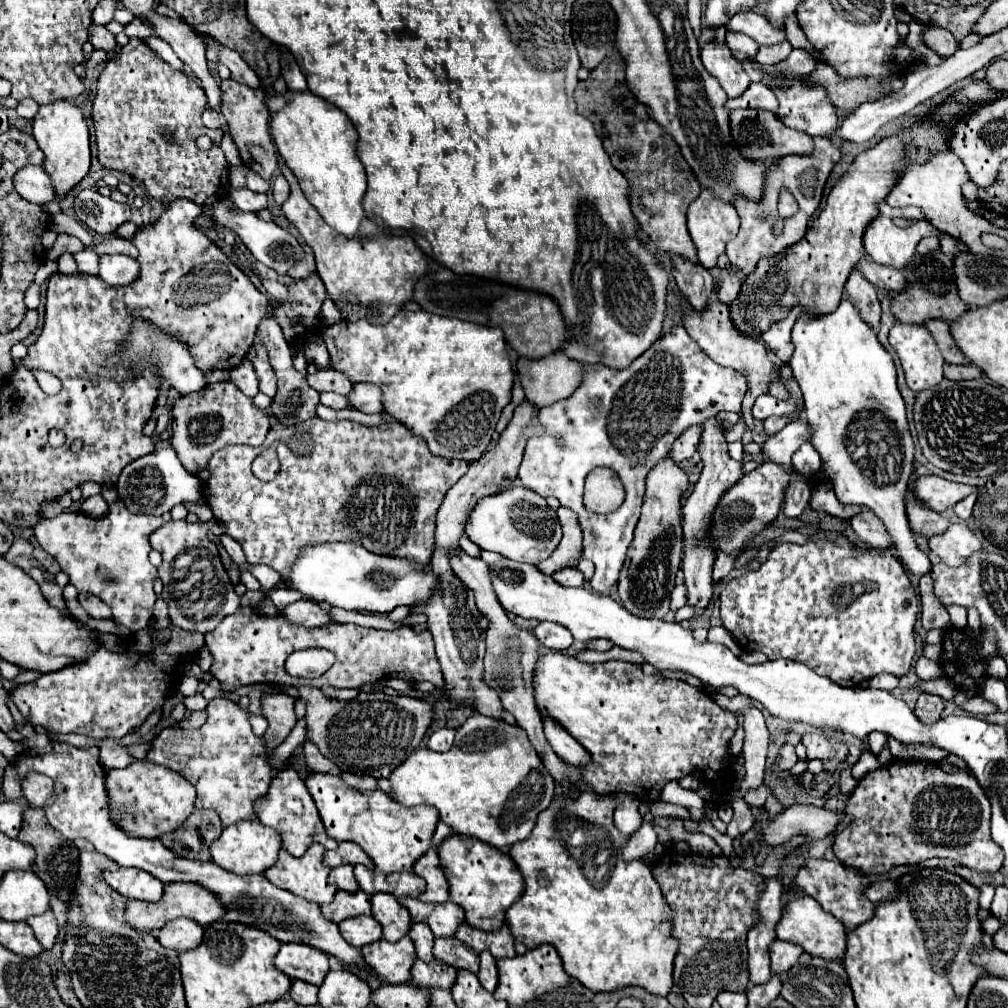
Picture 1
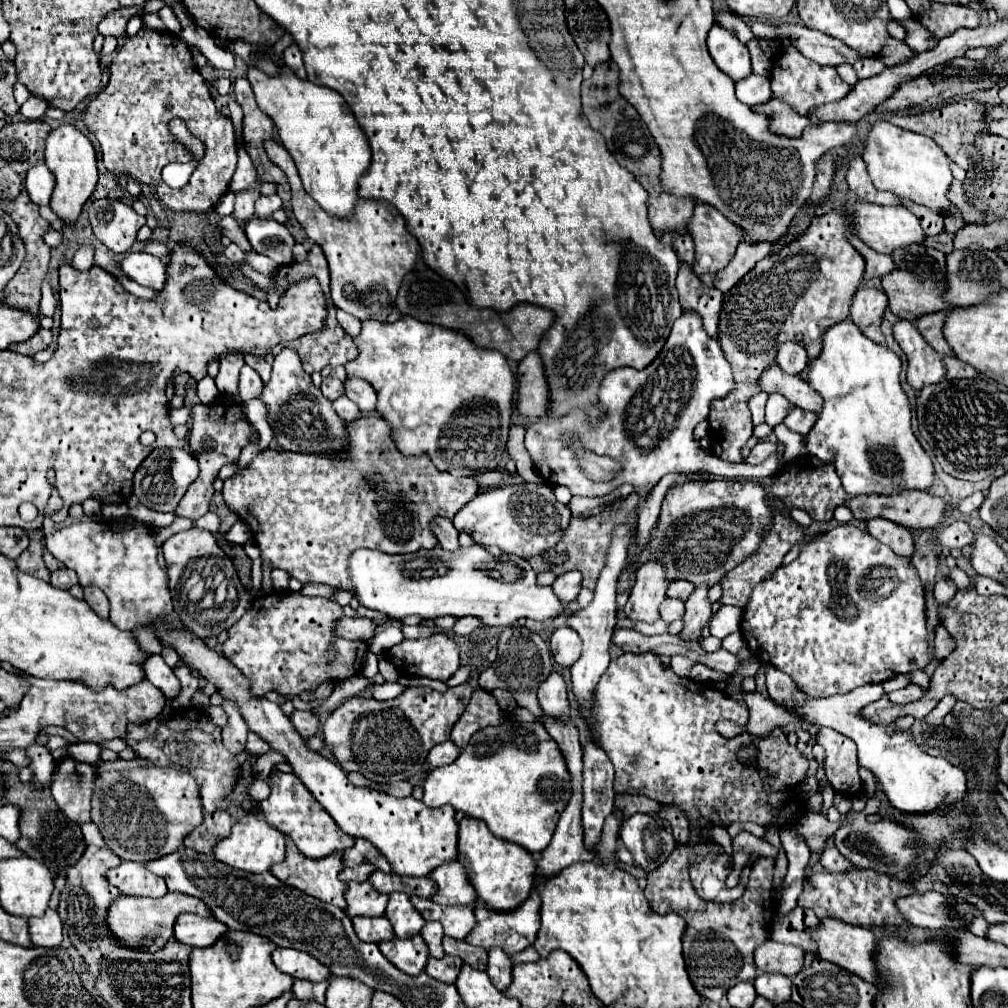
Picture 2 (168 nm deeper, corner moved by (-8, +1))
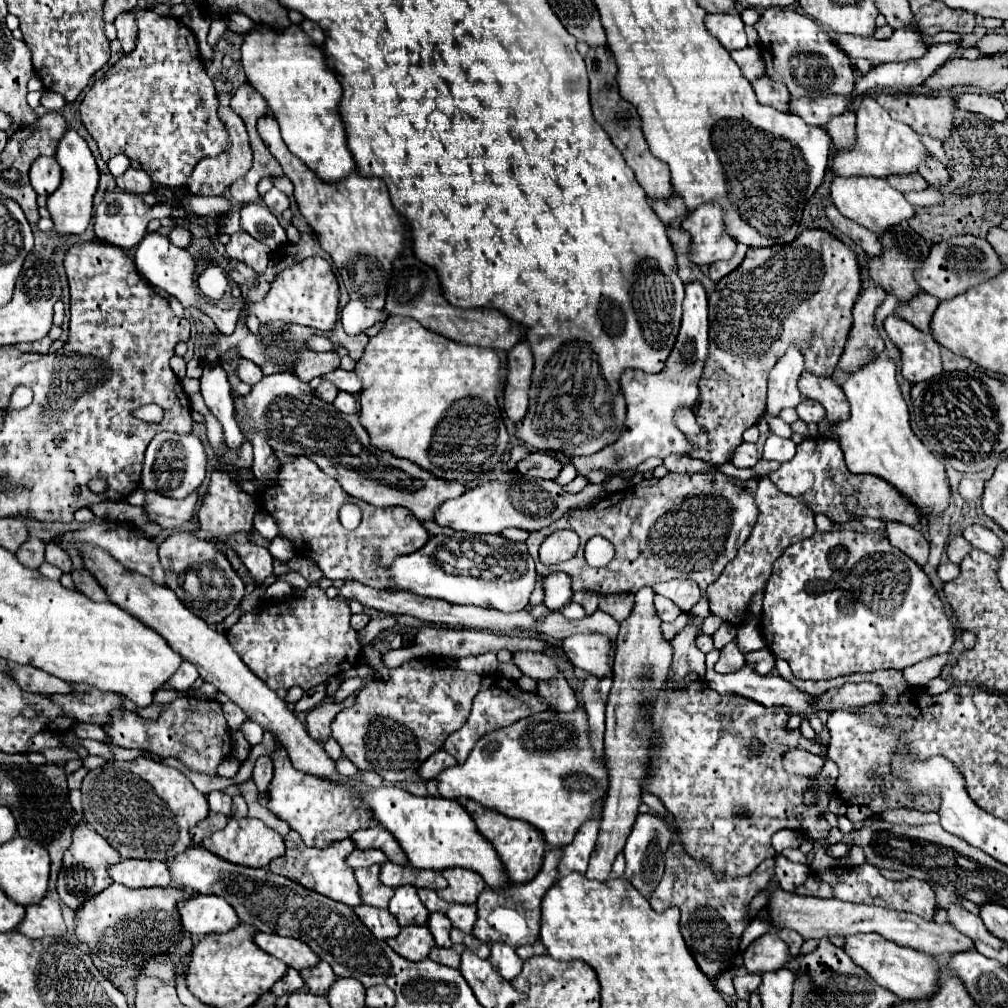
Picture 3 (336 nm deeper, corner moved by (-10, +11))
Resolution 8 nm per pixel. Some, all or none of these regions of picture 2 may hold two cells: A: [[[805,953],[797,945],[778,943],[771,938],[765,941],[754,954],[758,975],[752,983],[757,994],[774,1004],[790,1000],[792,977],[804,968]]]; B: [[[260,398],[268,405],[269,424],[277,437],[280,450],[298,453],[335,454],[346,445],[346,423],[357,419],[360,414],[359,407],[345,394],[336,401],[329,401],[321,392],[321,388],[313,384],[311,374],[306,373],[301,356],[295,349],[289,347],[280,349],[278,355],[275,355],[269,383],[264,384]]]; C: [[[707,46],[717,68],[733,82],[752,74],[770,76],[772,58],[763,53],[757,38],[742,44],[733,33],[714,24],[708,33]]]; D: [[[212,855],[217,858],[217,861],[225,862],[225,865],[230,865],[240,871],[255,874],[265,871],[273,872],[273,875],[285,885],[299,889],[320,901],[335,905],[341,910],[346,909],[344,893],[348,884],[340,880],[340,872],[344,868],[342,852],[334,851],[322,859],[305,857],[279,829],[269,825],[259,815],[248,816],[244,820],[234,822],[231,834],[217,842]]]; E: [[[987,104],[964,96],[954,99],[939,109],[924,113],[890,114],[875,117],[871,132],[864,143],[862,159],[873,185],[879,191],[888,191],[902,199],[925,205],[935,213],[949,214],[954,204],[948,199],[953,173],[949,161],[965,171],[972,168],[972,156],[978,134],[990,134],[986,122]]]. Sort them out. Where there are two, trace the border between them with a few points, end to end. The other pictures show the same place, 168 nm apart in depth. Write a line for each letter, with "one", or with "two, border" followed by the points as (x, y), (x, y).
A: two, border (758, 972), (775, 971), (784, 973), (791, 978)
B: two, border (332, 402), (332, 408), (346, 422)
C: two, border (746, 44), (750, 59), (753, 73)
D: two, border (287, 839), (285, 841), (283, 860), (277, 862), (270, 870)
E: two, border (885, 118), (892, 124), (929, 136), (950, 160)

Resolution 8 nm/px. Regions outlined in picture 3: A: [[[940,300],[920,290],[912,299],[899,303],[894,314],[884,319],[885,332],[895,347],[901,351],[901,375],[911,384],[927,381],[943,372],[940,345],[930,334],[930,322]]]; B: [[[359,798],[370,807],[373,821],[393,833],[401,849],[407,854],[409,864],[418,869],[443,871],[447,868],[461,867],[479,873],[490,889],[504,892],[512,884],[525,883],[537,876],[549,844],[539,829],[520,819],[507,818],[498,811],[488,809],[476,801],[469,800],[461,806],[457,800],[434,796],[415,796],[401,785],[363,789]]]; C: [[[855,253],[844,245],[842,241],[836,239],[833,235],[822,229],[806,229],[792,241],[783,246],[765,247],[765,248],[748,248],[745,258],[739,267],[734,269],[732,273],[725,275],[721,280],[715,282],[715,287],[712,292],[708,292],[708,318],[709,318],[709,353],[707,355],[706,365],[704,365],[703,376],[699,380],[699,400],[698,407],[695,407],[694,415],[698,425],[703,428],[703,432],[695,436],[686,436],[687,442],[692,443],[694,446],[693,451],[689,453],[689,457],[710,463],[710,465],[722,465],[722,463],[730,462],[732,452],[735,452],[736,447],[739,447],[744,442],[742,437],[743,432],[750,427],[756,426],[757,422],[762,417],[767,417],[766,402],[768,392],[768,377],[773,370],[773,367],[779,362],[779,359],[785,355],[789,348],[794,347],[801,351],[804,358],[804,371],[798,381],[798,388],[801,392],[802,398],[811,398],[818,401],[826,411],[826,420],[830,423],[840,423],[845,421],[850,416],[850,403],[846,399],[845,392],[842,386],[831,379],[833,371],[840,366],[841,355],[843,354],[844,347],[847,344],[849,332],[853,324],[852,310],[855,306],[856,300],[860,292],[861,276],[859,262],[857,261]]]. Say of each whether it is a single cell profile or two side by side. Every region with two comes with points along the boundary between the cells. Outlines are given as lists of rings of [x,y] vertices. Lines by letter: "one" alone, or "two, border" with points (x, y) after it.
A: two, border (893, 314), (907, 320), (920, 330), (929, 332)
B: two, border (465, 806), (464, 808), (472, 818), (476, 828), (498, 854), (508, 879), (512, 883)
C: two, border (804, 370), (806, 369), (813, 374), (830, 378)

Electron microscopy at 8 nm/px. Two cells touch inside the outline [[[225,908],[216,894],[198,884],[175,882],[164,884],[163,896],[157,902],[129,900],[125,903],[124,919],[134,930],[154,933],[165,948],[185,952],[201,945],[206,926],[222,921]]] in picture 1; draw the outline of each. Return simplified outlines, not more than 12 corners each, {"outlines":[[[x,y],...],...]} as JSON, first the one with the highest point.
{"outlines":[[[164,884],[157,902],[127,899],[125,923],[154,934],[175,918],[222,921],[216,894]],[[175,918],[156,931],[165,948],[185,952],[201,945],[206,927]]]}

